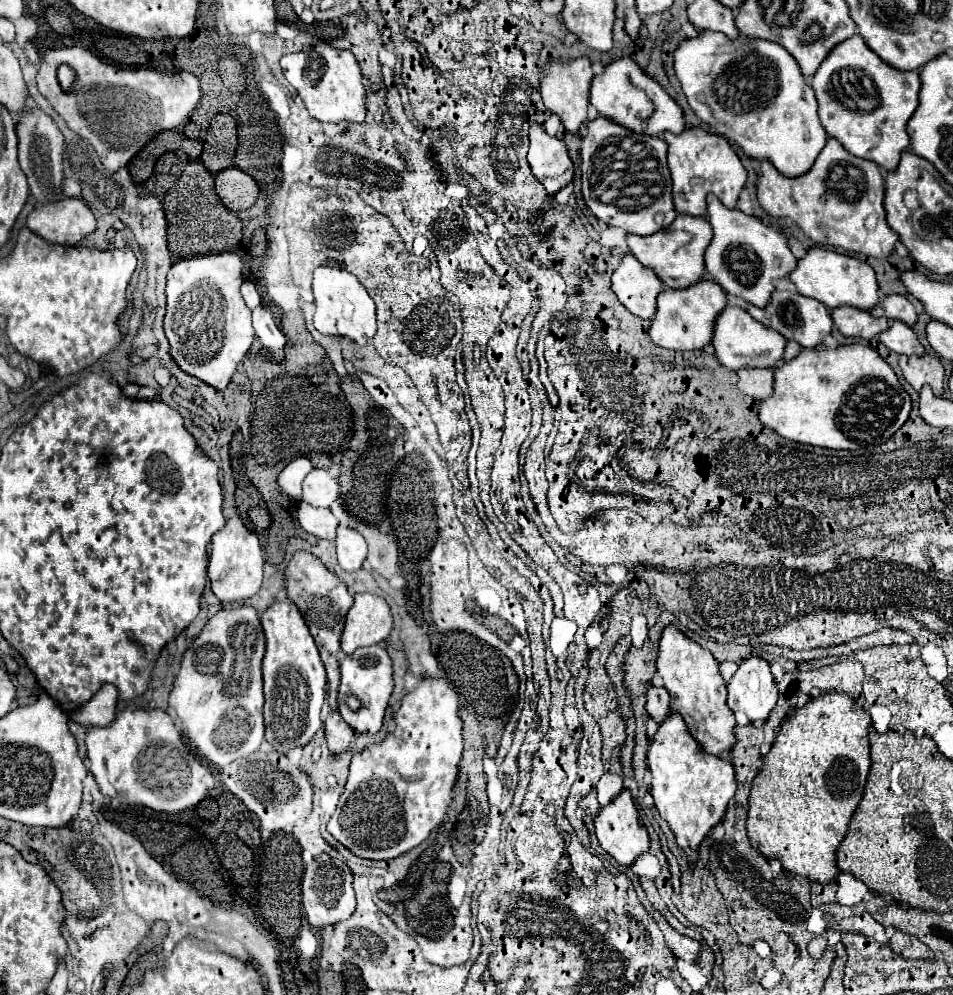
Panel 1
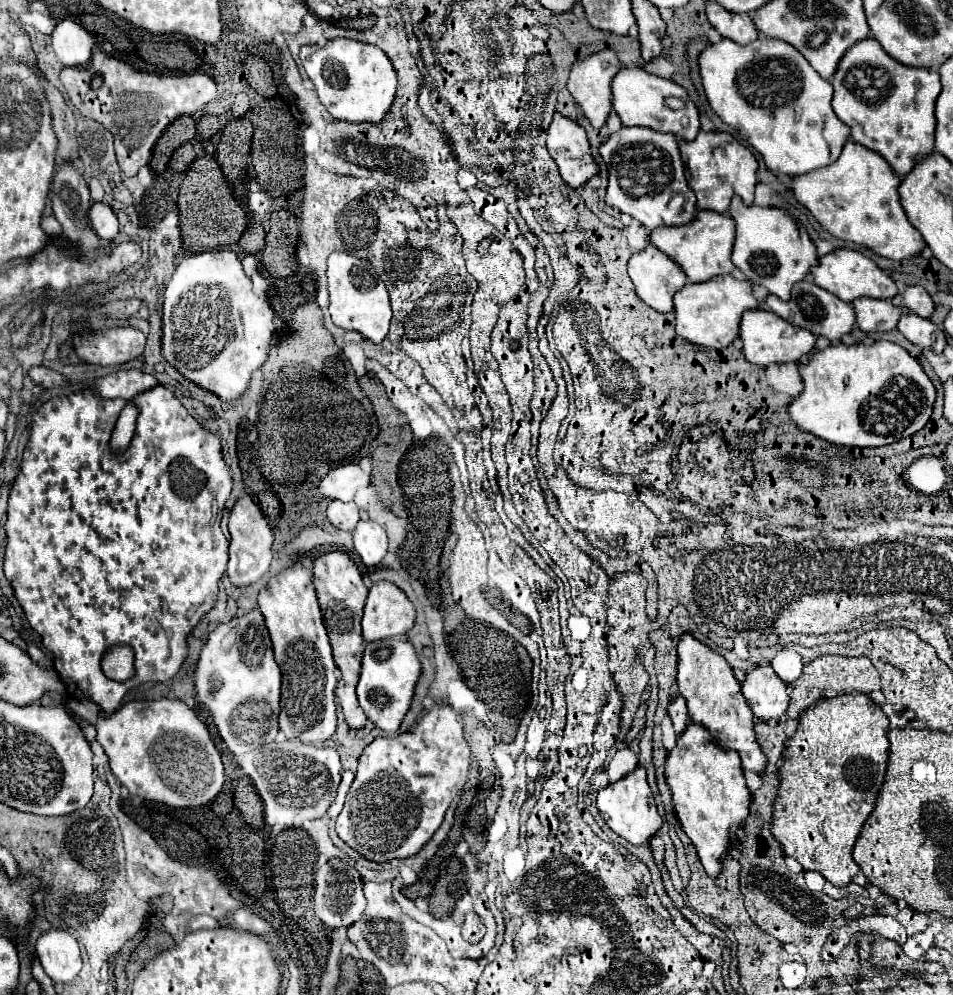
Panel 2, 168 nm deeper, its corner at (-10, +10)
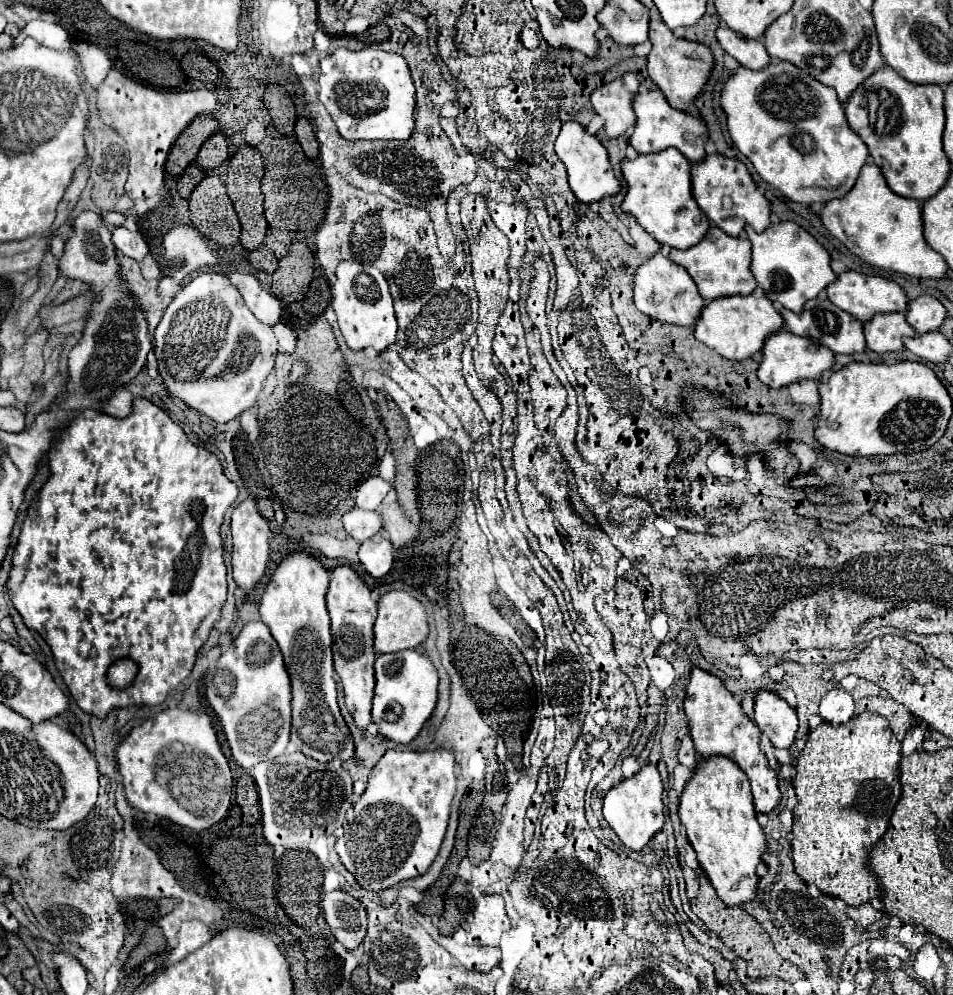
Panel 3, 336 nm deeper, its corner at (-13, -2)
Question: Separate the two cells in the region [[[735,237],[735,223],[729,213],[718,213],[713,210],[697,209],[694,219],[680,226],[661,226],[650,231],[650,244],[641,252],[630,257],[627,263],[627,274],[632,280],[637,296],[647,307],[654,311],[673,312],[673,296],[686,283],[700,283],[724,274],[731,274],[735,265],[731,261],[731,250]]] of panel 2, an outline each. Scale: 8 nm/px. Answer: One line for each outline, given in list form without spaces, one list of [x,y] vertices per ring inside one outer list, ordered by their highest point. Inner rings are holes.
[[[697,209],[694,219],[688,224],[680,226],[661,226],[650,231],[649,241],[652,246],[658,248],[660,252],[666,254],[674,260],[688,278],[689,283],[700,283],[711,280],[724,274],[731,274],[735,270],[735,265],[731,261],[731,250],[735,237],[735,223],[729,213],[718,213],[713,210]]]
[[[652,244],[630,257],[627,263],[627,274],[632,280],[632,285],[634,285],[636,294],[642,303],[647,304],[649,308],[654,308],[654,311],[662,313],[673,312],[674,294],[686,283],[689,283],[682,268]]]

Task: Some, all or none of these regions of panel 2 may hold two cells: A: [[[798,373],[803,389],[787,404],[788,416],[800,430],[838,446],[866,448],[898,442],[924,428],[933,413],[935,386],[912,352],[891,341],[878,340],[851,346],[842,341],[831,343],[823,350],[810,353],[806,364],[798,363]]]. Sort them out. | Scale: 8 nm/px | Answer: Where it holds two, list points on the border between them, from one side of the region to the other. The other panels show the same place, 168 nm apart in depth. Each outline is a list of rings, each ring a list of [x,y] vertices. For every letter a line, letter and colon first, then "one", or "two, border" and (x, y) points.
A: one

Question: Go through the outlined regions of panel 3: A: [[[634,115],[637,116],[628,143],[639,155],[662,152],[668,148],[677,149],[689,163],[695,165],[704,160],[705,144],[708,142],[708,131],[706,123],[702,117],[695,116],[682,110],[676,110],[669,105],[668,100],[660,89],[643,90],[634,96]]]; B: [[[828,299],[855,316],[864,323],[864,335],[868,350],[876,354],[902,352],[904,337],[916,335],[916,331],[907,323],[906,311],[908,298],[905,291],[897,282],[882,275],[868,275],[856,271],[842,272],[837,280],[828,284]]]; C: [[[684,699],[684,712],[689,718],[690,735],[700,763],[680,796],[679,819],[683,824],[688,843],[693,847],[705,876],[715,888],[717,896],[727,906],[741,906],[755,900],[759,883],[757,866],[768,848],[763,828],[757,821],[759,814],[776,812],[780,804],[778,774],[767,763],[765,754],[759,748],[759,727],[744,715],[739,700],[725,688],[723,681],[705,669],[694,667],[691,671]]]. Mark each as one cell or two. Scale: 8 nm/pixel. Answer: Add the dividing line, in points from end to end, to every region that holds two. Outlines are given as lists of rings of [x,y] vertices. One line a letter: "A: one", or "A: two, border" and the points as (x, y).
A: one
B: two, border (905, 313), (876, 313), (864, 323)
C: two, border (700, 759), (706, 759), (714, 755), (728, 757), (746, 775), (752, 803), (757, 811)

